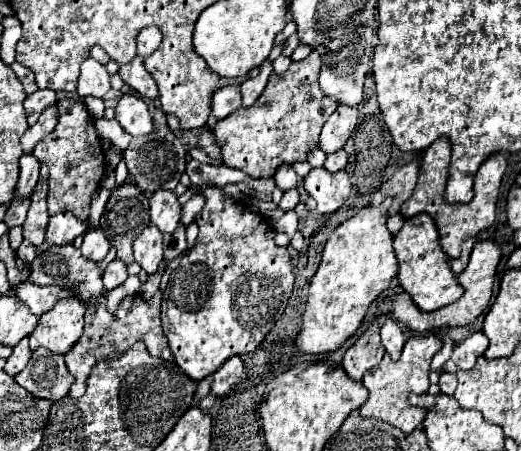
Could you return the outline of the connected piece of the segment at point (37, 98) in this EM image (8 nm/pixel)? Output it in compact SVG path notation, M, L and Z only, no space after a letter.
M39 89L39 91L31 93L31 95L27 95L27 99L25 99L27 123L29 125L35 125L37 119L39 119L39 115L41 115L41 111L45 107L49 107L51 103L55 103L55 101L57 101L57 95L51 89Z

